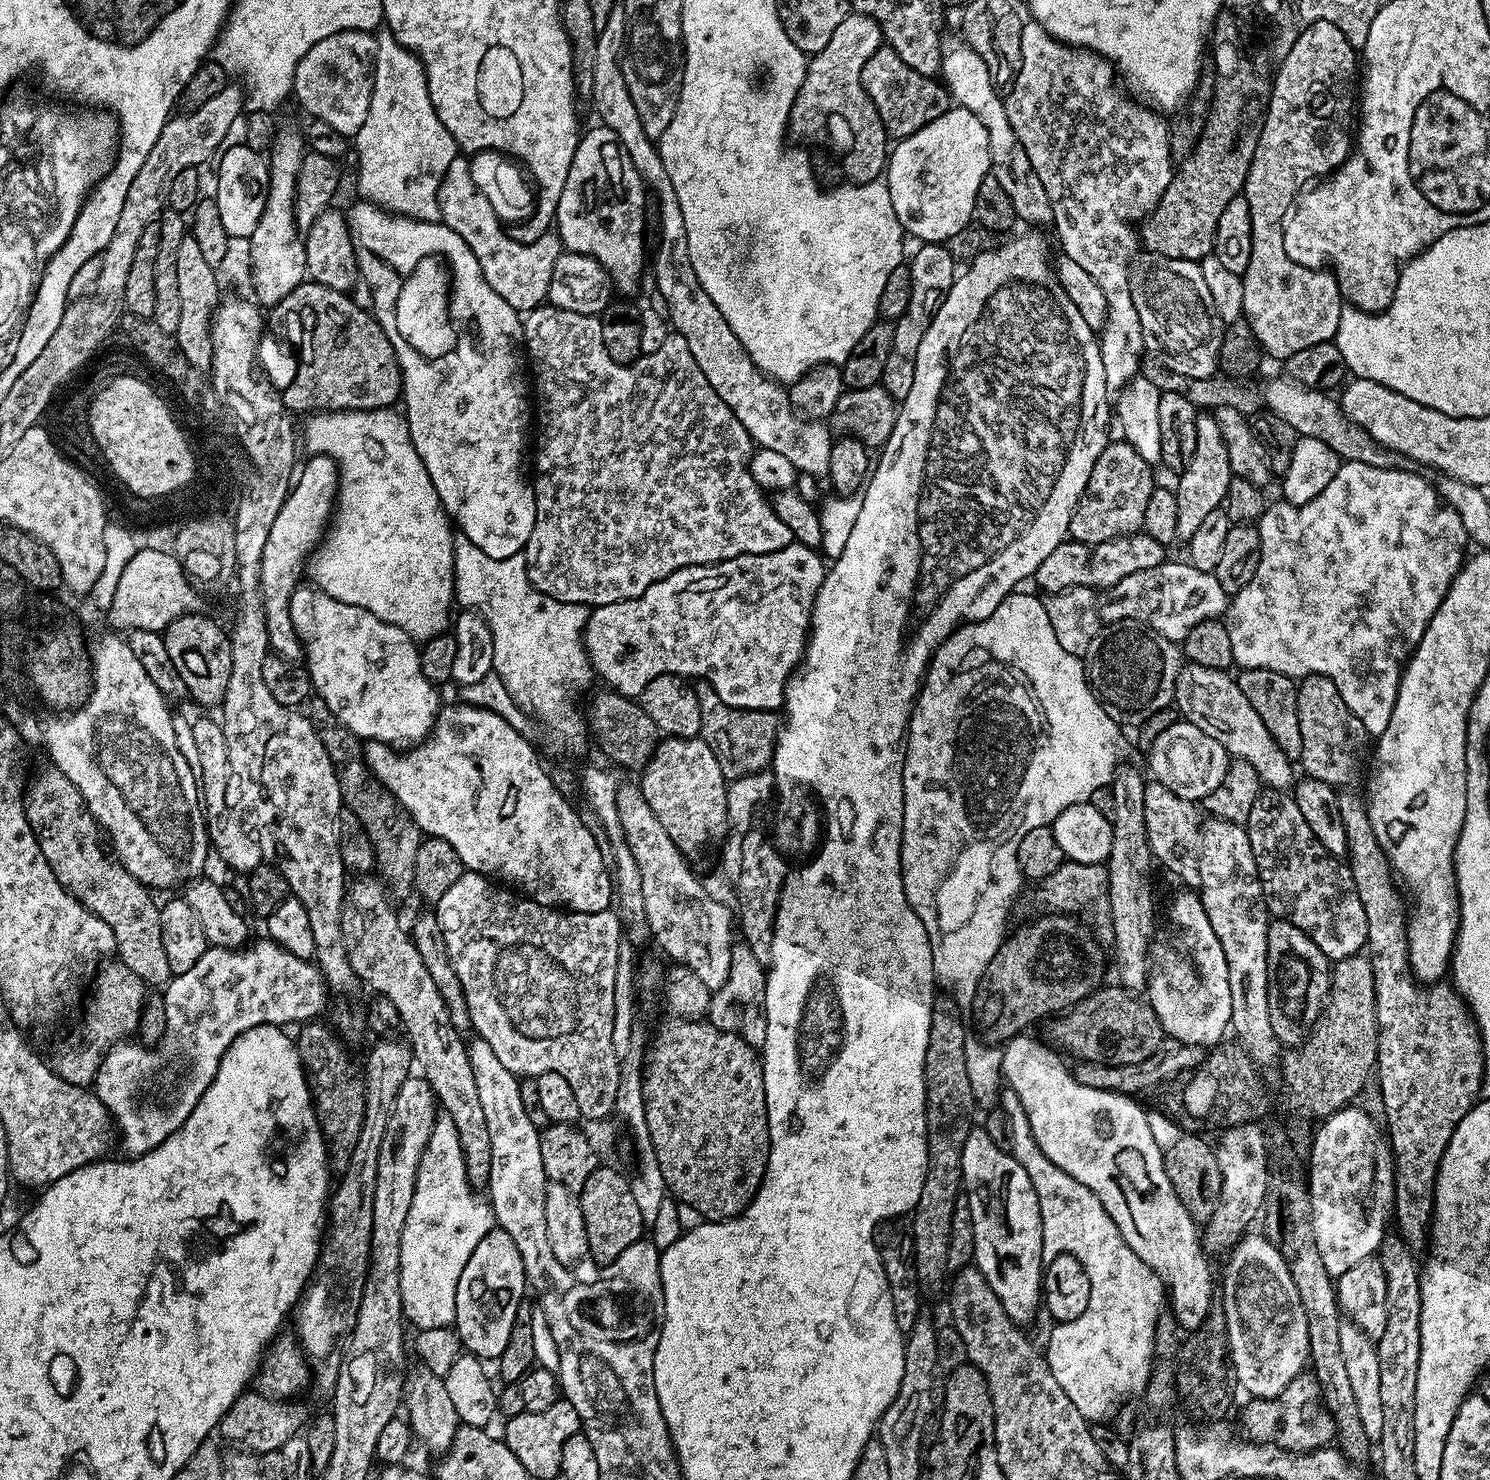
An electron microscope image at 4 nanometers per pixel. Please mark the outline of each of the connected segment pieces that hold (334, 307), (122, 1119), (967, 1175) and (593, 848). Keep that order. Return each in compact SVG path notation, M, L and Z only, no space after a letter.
M305 282L276 305L275 315L300 316L300 365L282 389L289 412L374 410L391 408L401 399L404 379L394 346L371 311L359 308L350 297L348 292Z
M255 940L241 949L210 946L202 958L198 958L198 962L186 970L186 974L178 974L168 981L162 992L166 1006L166 1034L162 1034L155 1046L116 1042L105 1052L100 1068L96 1071L94 1091L112 1116L119 1136L118 1144L128 1151L125 1153L129 1157L154 1150L183 1126L218 1074L218 1066L226 1050L243 1032L263 1024L289 1026L312 1022L327 1006L330 989L312 960L303 960L290 954L290 950L274 940Z
M983 1126L973 1127L972 1132L966 1138L966 1146L962 1146L962 1185L963 1195L966 1197L970 1206L970 1218L974 1222L974 1267L986 1278L986 1282L990 1282L990 1290L994 1290L994 1294L998 1294L998 1302L1002 1302L1002 1306L1006 1310L1006 1314L1011 1318L1017 1326L1025 1326L1042 1308L1042 1289L1044 1287L1044 1270L1046 1261L1043 1258L1043 1238L1042 1238L1042 1216L1039 1214L1038 1194L1034 1182L1030 1178L1030 1174L1026 1174L1026 1170L1012 1156L1011 1151L1005 1150L1001 1145L992 1141L990 1134L986 1134Z
M445 703L441 707L432 731L429 732L428 737L421 744L409 747L407 750L397 750L393 745L383 744L377 740L367 741L363 745L364 760L367 762L370 771L376 775L376 779L387 788L390 794L394 794L394 798L398 798L400 805L412 815L414 822L419 826L425 837L437 836L446 842L450 842L450 846L454 846L454 850L458 850L458 858L462 858L467 871L479 872L482 876L495 878L497 881L511 886L517 893L523 894L528 899L547 908L570 912L609 911L614 904L614 880L610 875L609 865L604 864L602 854L598 850L598 843L595 842L590 830L581 822L573 801L560 794L552 784L549 769L547 767L544 769L540 765L540 756L536 753L531 742L524 737L521 729L510 726L510 722L506 722L506 718L473 704L455 703Z

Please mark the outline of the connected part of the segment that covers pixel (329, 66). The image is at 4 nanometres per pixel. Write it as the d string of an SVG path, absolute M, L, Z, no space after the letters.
M342 30L322 38L298 62L292 91L312 120L325 120L338 134L354 138L366 122L372 97L372 66L376 59L376 36L370 32Z

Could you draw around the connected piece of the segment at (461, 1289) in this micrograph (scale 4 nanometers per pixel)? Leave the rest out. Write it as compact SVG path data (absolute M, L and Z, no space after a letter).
M499 1230L488 1232L474 1248L474 1254L470 1254L470 1262L466 1262L466 1270L462 1270L462 1278L458 1278L454 1331L471 1355L491 1362L506 1350L510 1330L522 1306L523 1300L520 1299L524 1296L524 1284L524 1263L522 1254L518 1254L518 1246L514 1246L514 1238Z

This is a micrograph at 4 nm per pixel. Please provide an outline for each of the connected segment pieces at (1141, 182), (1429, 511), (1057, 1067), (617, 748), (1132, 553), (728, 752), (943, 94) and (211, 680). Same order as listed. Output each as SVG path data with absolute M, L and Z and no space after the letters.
M1025 23L1020 69L1012 91L1004 96L1006 118L1010 118L1010 126L1014 126L1018 142L1022 142L1026 149L1034 174L1042 178L1046 198L1050 198L1052 224L1060 239L1059 251L1074 258L1074 262L1078 262L1078 266L1082 266L1098 286L1102 286L1102 294L1106 294L1108 317L1098 339L1102 370L1112 394L1119 393L1136 379L1146 352L1142 322L1138 322L1138 310L1134 310L1134 298L1130 296L1128 271L1138 255L1138 232L1134 224L1132 228L1131 220L1140 222L1155 212L1156 203L1162 198L1166 186L1170 186L1174 171L1169 121L1159 111L1131 102L1136 103L1118 87L1114 65L1106 57L1056 40L1041 24Z
M1345 460L1340 469L1330 478L1330 486L1305 504L1289 504L1287 500L1277 499L1277 504L1269 503L1261 514L1258 527L1262 538L1262 558L1258 562L1258 571L1250 578L1250 586L1246 586L1236 596L1231 597L1226 611L1226 623L1230 634L1230 647L1234 649L1234 661L1241 669L1265 668L1278 670L1278 674L1286 674L1293 678L1306 676L1325 676L1338 686L1338 694L1354 710L1358 722L1366 726L1369 737L1378 738L1390 726L1390 714L1394 714L1394 706L1400 689L1400 678L1404 675L1404 665L1409 656L1416 651L1418 642L1422 642L1422 634L1427 630L1430 618L1438 610L1438 606L1446 598L1452 585L1452 579L1460 572L1460 566L1466 559L1464 547L1470 541L1462 526L1462 518L1453 508L1445 506L1435 487L1432 488L1420 476L1412 472L1404 472L1403 467L1379 468L1366 462Z
M1028 1035L1013 1036L1003 1045L1002 1080L1007 1087L1017 1091L1029 1118L1034 1141L1054 1166L1093 1191L1117 1224L1126 1246L1130 1246L1130 1250L1134 1250L1134 1254L1138 1254L1138 1258L1146 1262L1146 1266L1153 1268L1163 1281L1170 1308L1172 1304L1171 1315L1177 1325L1185 1333L1195 1332L1210 1311L1214 1289L1212 1268L1208 1265L1209 1257L1206 1255L1197 1221L1192 1220L1186 1206L1178 1202L1178 1194L1174 1194L1174 1186L1170 1186L1170 1178L1166 1178L1164 1148L1156 1141L1147 1114L1132 1101L1135 1099L1131 1095L1094 1090L1094 1086L1085 1086L1078 1082L1075 1071L1064 1065L1065 1057L1057 1049L1049 1046L1043 1039L1035 1040Z
M609 688L602 690L591 700L589 708L586 708L587 729L593 743L597 744L608 759L638 774L651 763L662 733L654 725L654 720L642 710L639 701Z
M1142 530L1094 545L1080 544L1077 540L1069 539L1059 544L1046 558L1046 562L1038 566L1034 583L1044 594L1061 592L1073 586L1103 590L1122 582L1122 578L1130 578L1130 574L1138 574L1138 570L1150 570L1152 566L1158 566L1166 560L1164 552L1166 552L1165 545L1159 544Z
M697 679L694 687L698 694L698 710L702 710L699 739L706 741L714 758L718 758L725 780L740 780L743 776L765 771L771 765L776 750L776 740L782 727L781 717L776 712L751 712L745 708L726 706L726 702L718 698L718 690L714 690L708 680Z
M887 46L874 50L870 62L862 66L862 86L893 141L905 140L910 134L922 130L922 126L934 122L934 118L942 118L950 107L950 93L939 79L918 74L918 70L906 66L896 51Z
M189 614L170 622L162 635L165 646L178 674L186 684L188 696L196 699L204 708L223 705L226 686L230 682L229 633L224 632L208 616Z

